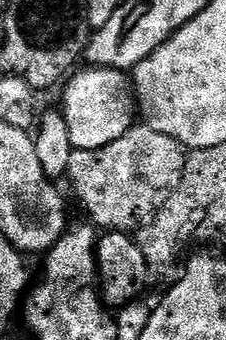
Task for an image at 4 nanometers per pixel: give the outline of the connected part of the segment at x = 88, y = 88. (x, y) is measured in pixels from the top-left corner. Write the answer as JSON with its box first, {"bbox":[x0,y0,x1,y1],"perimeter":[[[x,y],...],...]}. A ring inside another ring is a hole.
{"bbox":[63,66,135,150],"perimeter":[[[96,66],[86,69],[86,72],[78,71],[64,85],[66,88],[63,115],[74,149],[99,150],[99,146],[107,146],[107,142],[123,138],[123,134],[127,134],[127,130],[134,127],[135,93],[130,77],[122,69]]]}

